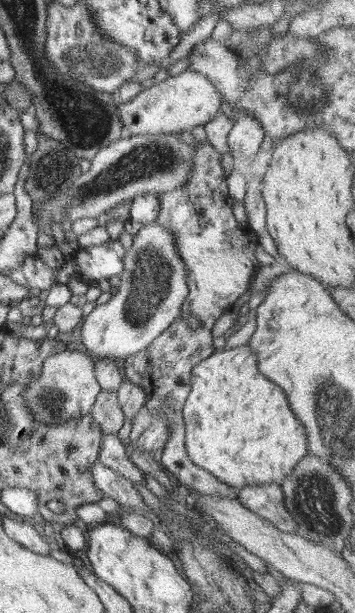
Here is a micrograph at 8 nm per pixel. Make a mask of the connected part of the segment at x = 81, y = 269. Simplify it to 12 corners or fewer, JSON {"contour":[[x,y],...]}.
{"contour":[[119,240],[81,247],[72,258],[88,285],[121,276]]}

